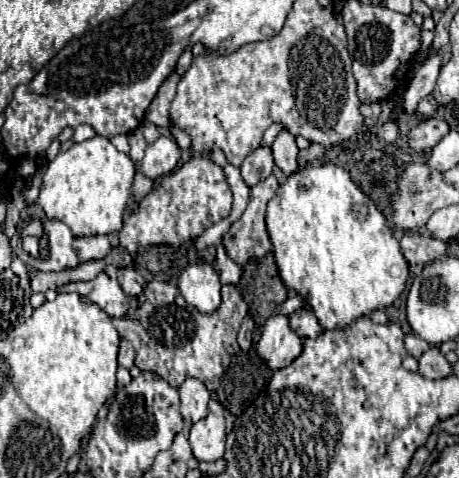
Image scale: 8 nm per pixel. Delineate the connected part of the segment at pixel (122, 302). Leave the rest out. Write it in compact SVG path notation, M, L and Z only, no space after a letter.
M100 272L88 282L70 282L60 288L60 292L78 292L86 300L98 304L108 316L124 316L128 312L128 300L120 284Z

